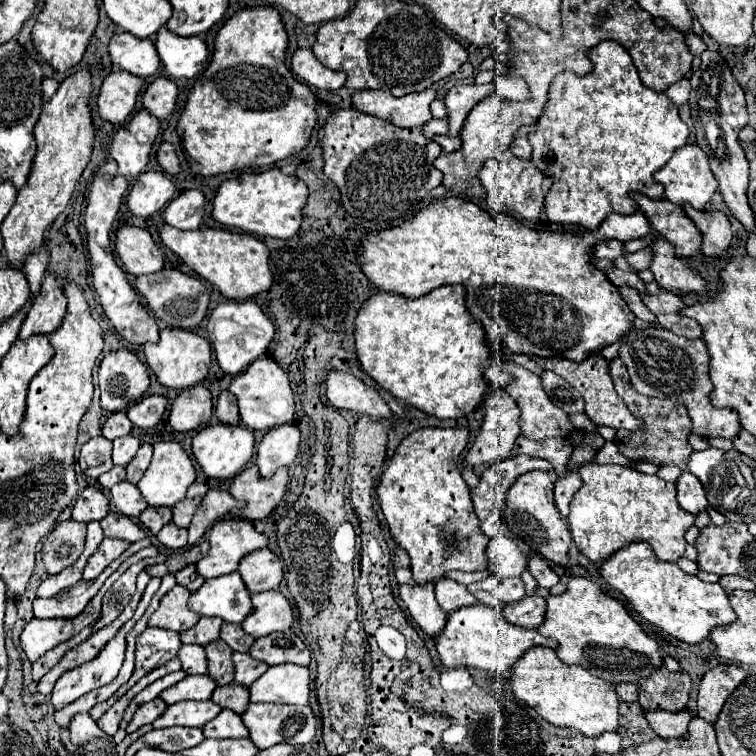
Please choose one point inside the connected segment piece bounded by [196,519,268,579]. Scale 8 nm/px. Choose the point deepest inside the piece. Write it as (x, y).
(230, 539)

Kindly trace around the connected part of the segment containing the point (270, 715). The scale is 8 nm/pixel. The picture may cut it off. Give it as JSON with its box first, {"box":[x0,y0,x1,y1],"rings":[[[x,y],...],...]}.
{"box":[242,703,316,749],"rings":[[[250,703],[242,713],[242,721],[250,731],[250,739],[258,749],[268,749],[278,743],[288,745],[306,745],[316,735],[316,717],[310,707],[292,707],[292,705],[274,705],[274,703]]]}

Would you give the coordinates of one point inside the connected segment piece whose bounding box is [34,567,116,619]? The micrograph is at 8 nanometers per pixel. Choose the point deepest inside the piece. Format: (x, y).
(68, 603)

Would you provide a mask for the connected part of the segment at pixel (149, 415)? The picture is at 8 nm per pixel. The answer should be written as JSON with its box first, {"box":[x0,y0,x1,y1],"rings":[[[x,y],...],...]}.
{"box":[126,395,166,429],"rings":[[[150,395],[150,397],[144,397],[142,401],[134,403],[132,407],[128,407],[126,415],[134,423],[134,427],[150,429],[160,423],[164,409],[166,409],[166,397]]]}

